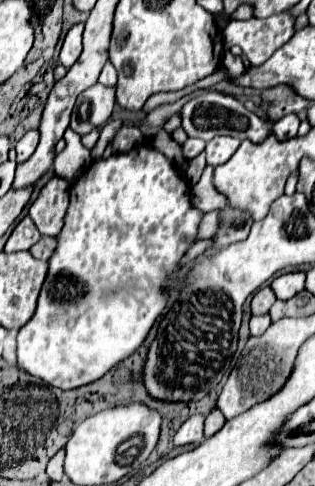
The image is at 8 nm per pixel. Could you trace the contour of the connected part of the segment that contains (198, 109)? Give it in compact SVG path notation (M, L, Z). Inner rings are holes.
M202 93L192 97L182 107L180 115L182 115L182 129L186 131L186 135L198 137L204 141L210 141L218 135L230 135L230 137L238 137L240 141L248 139L252 143L262 143L272 133L272 127L266 125L258 115L248 111L238 99L222 93Z

